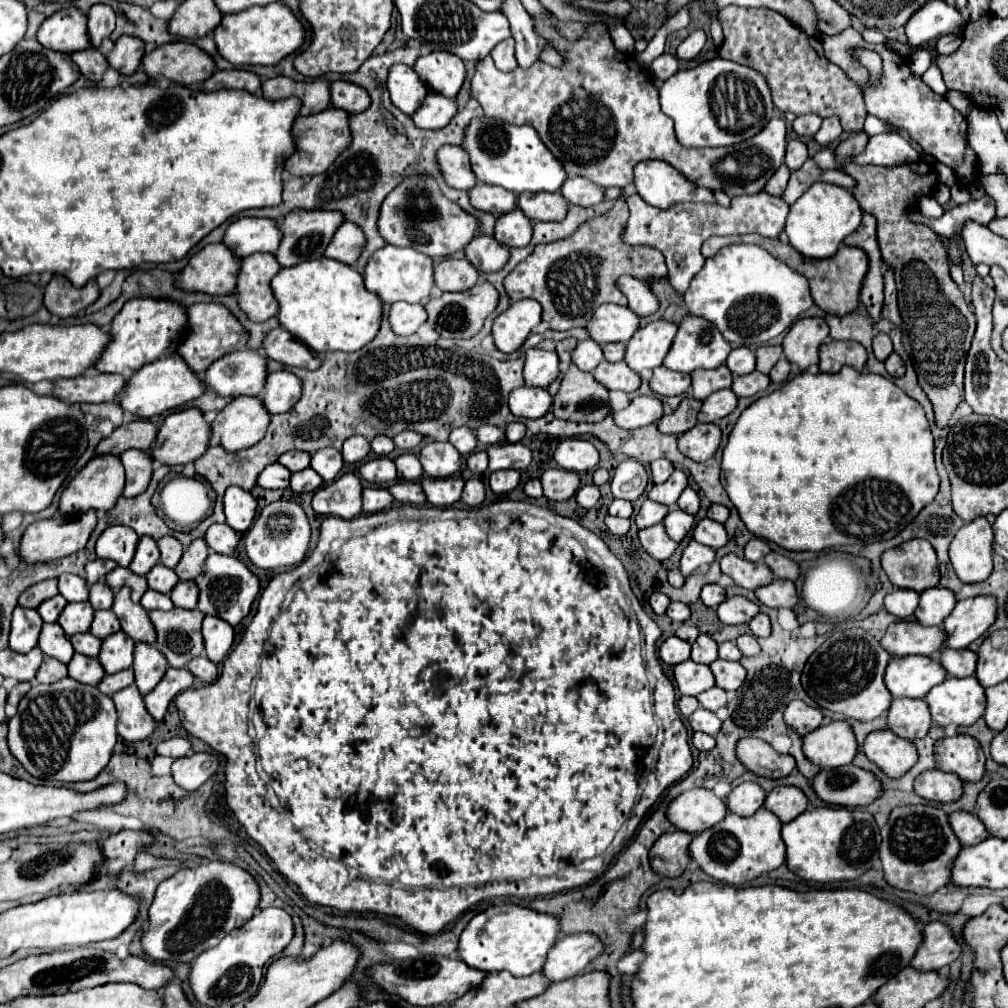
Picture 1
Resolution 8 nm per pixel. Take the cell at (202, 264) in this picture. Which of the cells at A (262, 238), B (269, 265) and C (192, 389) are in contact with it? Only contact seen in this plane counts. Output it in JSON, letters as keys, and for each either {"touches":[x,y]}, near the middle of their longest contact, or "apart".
{"A":{"touches":[230,251]},"B":{"touches":[237,276]},"C":"apart"}

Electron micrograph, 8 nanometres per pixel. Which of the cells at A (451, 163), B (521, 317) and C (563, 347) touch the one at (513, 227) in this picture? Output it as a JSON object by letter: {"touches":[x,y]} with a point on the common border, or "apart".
{"A":"apart","B":"apart","C":"apart"}

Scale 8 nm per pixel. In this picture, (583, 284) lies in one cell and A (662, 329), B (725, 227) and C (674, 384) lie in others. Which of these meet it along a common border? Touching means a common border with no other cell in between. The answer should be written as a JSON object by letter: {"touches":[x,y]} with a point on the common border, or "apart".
{"A":"apart","B":{"touches":[641,244]},"C":"apart"}

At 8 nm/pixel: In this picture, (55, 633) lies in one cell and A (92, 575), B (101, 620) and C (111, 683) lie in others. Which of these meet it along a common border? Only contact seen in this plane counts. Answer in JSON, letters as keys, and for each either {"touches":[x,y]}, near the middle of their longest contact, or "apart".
{"A":"apart","B":"apart","C":"apart"}

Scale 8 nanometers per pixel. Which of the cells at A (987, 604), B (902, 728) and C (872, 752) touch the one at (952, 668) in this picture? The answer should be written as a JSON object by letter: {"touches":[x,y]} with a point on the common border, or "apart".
{"A":{"touches":[954,649]},"B":"apart","C":"apart"}

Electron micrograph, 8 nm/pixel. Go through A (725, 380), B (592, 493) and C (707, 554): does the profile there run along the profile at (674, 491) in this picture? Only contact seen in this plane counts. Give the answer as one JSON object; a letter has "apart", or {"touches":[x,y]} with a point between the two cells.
{"A":"apart","B":"apart","C":"apart"}

